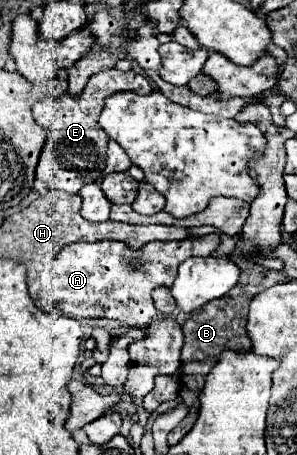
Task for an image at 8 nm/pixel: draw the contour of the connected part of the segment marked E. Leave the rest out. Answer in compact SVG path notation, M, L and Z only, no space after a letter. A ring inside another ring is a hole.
M118 68L104 70L100 74L94 74L84 90L76 96L62 94L60 98L44 98L38 100L32 106L34 120L48 130L48 142L40 154L38 166L36 166L36 178L42 180L48 188L58 188L66 192L80 192L80 188L88 182L96 182L106 164L106 144L108 134L98 126L98 114L104 106L104 98L118 92L118 90L132 90L136 94L150 94L152 86L150 82L136 74L134 70L122 72Z

